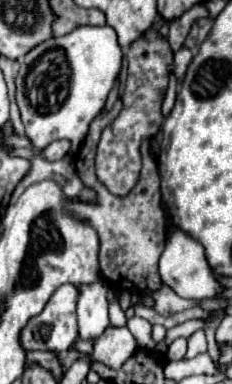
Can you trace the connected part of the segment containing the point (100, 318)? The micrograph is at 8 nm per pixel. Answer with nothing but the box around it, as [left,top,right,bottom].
[77,281,109,339]

